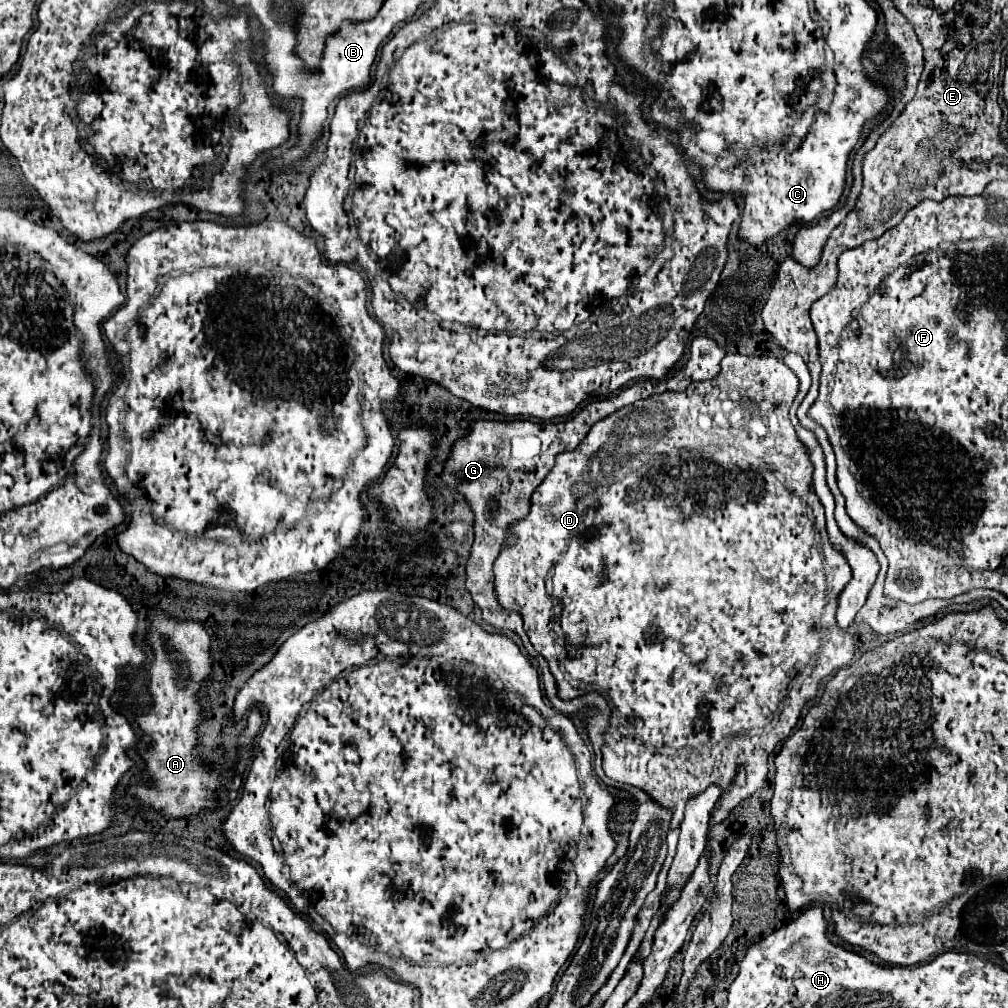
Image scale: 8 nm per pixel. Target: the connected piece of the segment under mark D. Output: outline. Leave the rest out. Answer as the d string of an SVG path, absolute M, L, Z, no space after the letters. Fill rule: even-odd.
M726 353L726 357L722 359L720 365L722 365L722 369L720 369L720 375L716 375L716 379L708 379L708 381L692 383L688 389L684 389L684 391L680 391L680 393L678 393L678 391L666 391L666 393L662 393L662 395L652 395L652 397L648 397L648 399L640 399L640 401L636 401L634 405L624 407L624 409L616 411L614 415L608 415L606 419L602 419L600 423L596 423L596 427L592 427L592 431L586 435L586 439L580 443L580 447L576 447L576 451L572 451L572 453L560 453L560 455L556 457L556 465L554 465L554 469L546 475L544 483L534 491L534 495L532 495L532 507L530 507L528 515L526 515L524 519L520 519L520 523L512 523L512 527L508 529L510 533L514 533L514 535L518 537L518 541L516 541L514 545L504 545L502 551L500 551L500 555L498 555L498 559L496 559L496 563L494 563L494 577L496 577L496 595L498 595L498 601L500 601L500 605L502 605L504 609L514 609L514 611L520 611L520 613L522 613L524 629L526 629L526 633L528 633L528 637L530 637L530 643L534 645L534 649L536 649L542 657L546 657L552 675L554 675L556 681L558 681L560 697L562 697L562 699L572 699L572 697L576 697L576 695L584 695L590 691L598 691L598 693L602 693L602 695L606 697L612 707L610 729L614 729L614 731L610 731L610 737L606 739L604 773L606 773L610 779L614 779L614 781L616 781L616 777L620 777L622 783L630 783L630 785L636 785L636 787L640 787L640 789L646 789L646 791L652 795L654 801L658 801L658 803L660 803L662 807L666 807L666 809L672 809L672 811L674 811L674 813L672 813L672 823L670 823L672 829L676 829L678 823L682 821L682 817L684 817L684 805L686 805L686 801L688 801L692 795L698 795L698 789L700 789L700 793L702 793L702 791L704 791L708 785L712 785L712 783L718 783L718 785L722 787L722 807L712 815L710 825L716 825L716 823L724 821L724 819L728 817L728 813L740 803L740 799L746 799L746 797L750 797L756 789L760 789L760 787L764 785L764 781L766 781L766 773L768 773L768 755L774 751L774 747L776 747L782 739L786 739L786 737L791 734L794 725L797 724L801 717L802 707L806 705L808 699L812 699L812 697L816 695L818 681L820 681L822 677L826 677L832 669L838 669L838 667L848 665L848 663L852 661L852 657L854 657L854 647L852 647L854 641L852 641L852 637L850 637L848 633L842 633L842 629L836 627L836 619L834 619L834 613L836 613L836 597L838 597L838 591L842 591L844 585L850 581L850 567L848 567L846 559L842 557L842 553L834 551L832 545L830 545L830 541L828 541L828 535L826 535L826 519L824 519L824 507L822 507L822 503L820 503L816 491L812 491L812 471L814 471L814 467L812 467L812 463L810 463L810 459L808 459L808 455L806 455L804 445L798 441L798 437L796 437L796 433L794 433L794 427L790 425L790 419L788 419L788 409L790 409L790 405L792 405L792 401L794 401L794 397L796 397L796 393L798 393L798 385L800 385L800 383L798 383L798 379L796 379L796 375L794 375L794 373L792 373L792 371L780 361L780 359L776 359L776 357L750 357L750 355L738 355L738 353L730 355L730 353ZM560 551L564 551L564 555L562 555L562 559L554 565L554 573L552 573L552 585L554 585L554 587L552 587L552 595L554 595L556 599L560 599L560 603L562 603L560 609L558 609L558 613L556 613L556 617L554 617L554 621L552 621L552 631L556 633L556 643L558 643L558 653L556 653L556 643L554 643L552 633L550 633L550 629L548 629L548 623L550 623L550 617L552 617L552 601L550 601L550 595L548 595L548 591L546 591L544 579L548 577L548 573L550 573L550 569L552 569L552 563L560 557ZM752 729L756 729L756 731L762 729L762 735L750 735L748 741L746 741L746 739L742 739L742 741L740 741L740 739L726 739L726 737L736 737L736 735L748 735ZM738 765L744 765L744 767L746 767L746 785L744 785L744 787L734 787L734 785L732 785L732 779L734 779L734 775L736 775L736 767L738 767Z

